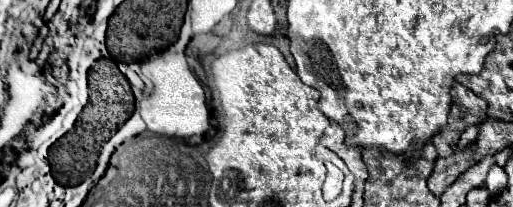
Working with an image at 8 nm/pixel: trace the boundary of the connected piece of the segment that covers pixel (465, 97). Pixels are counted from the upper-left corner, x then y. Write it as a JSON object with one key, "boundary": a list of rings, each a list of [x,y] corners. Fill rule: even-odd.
{"boundary":[[[455,83],[451,89],[451,97],[453,97],[453,105],[449,111],[449,123],[445,131],[439,131],[433,137],[435,139],[433,143],[441,157],[447,157],[453,153],[453,147],[449,145],[457,145],[461,133],[469,125],[477,125],[487,119],[487,103],[479,95],[475,95],[471,89]]]}

